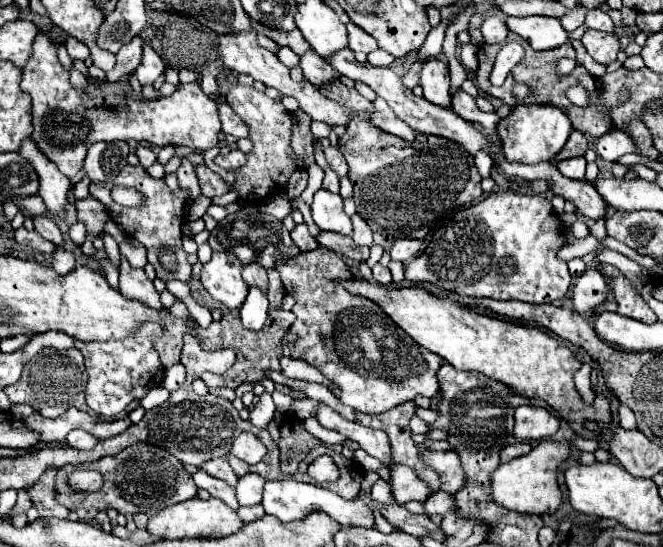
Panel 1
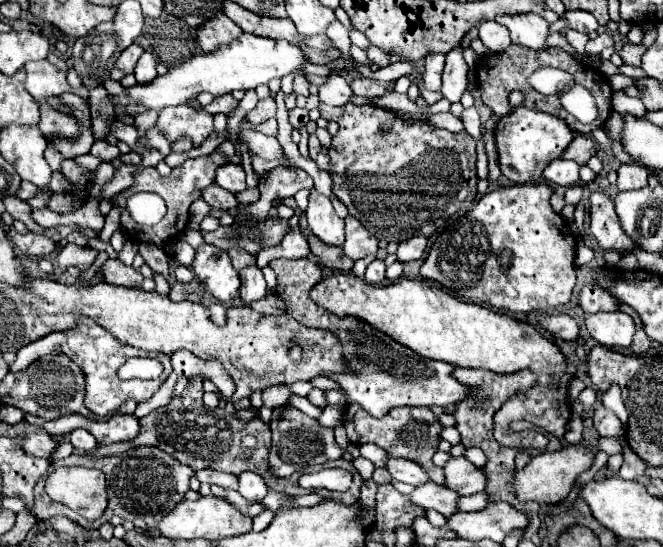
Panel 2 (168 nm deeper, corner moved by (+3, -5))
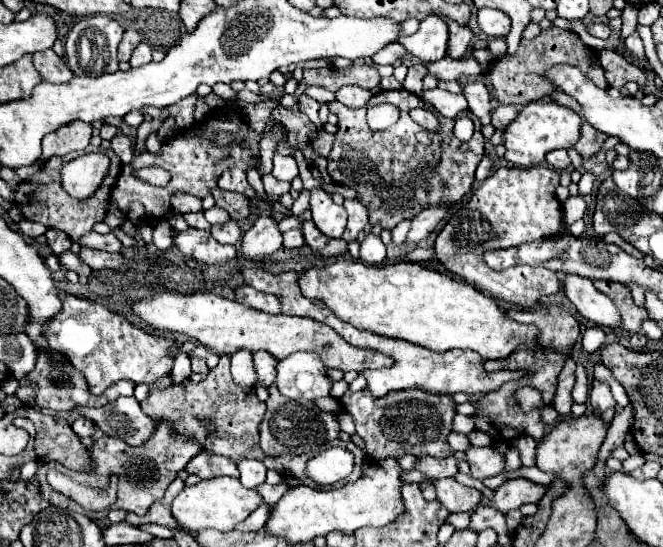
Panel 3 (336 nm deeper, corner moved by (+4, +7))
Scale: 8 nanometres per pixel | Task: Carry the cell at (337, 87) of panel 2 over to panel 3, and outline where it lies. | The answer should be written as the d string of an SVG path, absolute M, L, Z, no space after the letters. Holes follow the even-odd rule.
M343 86L335 96L341 104L345 104L349 108L363 108L363 106L367 106L367 100L373 96L373 92L359 88L359 86Z

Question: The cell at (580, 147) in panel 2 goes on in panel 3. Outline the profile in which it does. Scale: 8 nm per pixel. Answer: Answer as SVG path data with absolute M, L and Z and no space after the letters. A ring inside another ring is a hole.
M585 122L583 128L581 128L581 138L575 144L575 150L583 158L589 158L589 156L595 156L601 150L601 146L603 146L605 140L607 140L607 136L603 136L603 132L599 134L595 128L591 128L591 124Z

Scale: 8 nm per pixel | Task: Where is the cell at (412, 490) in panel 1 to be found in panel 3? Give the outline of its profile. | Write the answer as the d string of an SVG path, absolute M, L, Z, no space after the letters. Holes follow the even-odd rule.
M443 478L435 482L437 498L449 512L473 512L481 500L481 492L461 486L453 478Z

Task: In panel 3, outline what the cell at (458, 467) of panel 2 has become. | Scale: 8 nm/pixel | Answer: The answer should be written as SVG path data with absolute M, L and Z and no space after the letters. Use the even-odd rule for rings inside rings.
M471 446L465 454L467 454L469 466L471 466L471 476L477 480L491 478L491 476L505 472L505 458L495 448Z

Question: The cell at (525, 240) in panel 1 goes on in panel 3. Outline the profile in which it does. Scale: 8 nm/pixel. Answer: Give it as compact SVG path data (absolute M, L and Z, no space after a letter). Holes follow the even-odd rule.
M531 166L531 168L499 168L493 176L489 176L473 194L471 200L461 206L445 224L445 228L441 230L441 234L437 236L435 242L435 252L439 256L439 260L443 262L443 266L457 274L463 282L471 284L473 288L487 292L491 296L495 296L497 300L505 300L511 304L519 304L519 306L533 306L539 298L543 296L551 296L557 294L561 290L561 274L541 268L541 266L521 266L521 268L509 268L509 270L501 270L495 272L491 270L485 262L483 262L483 252L487 250L497 250L497 248L509 248L509 246L519 246L523 242L535 242L541 238L551 238L561 234L563 230L563 212L561 212L561 204L555 198L555 188L559 186L559 172L555 172L553 168L547 166Z

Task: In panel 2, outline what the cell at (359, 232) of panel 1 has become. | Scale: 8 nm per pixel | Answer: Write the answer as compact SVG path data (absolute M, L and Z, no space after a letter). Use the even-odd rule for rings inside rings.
M346 216L346 242L342 248L348 258L358 260L366 254L376 254L378 240L368 230L364 230L354 216Z

